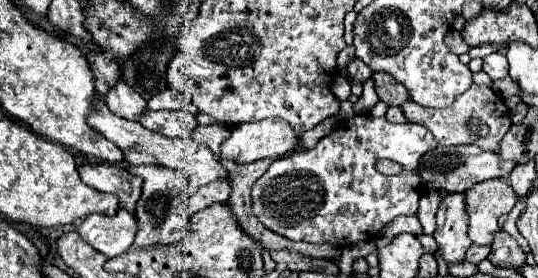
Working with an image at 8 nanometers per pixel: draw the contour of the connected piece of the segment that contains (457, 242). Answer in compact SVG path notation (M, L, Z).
M448 194L436 212L438 230L434 234L438 246L446 262L460 262L464 260L466 250L470 248L472 240L468 238L468 216L464 194Z

